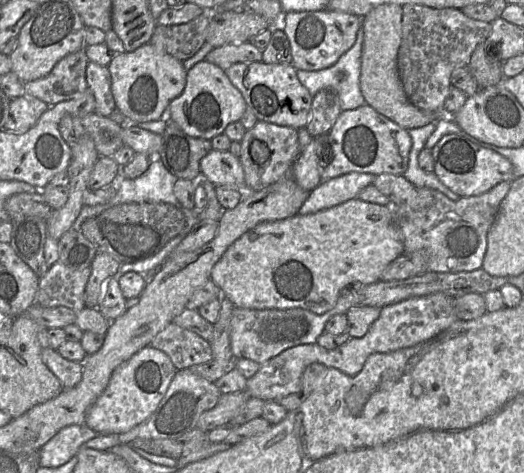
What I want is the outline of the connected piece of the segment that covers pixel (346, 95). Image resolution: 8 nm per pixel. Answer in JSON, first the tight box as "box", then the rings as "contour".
{"box":[296,26,366,111],"contour":[[[361,26],[358,30],[354,45],[347,52],[345,52],[335,64],[317,71],[297,70],[296,74],[299,81],[303,86],[305,86],[312,96],[322,88],[335,88],[339,94],[340,107],[342,111],[353,110],[364,105],[366,101],[360,88],[362,46],[363,28]]]}

